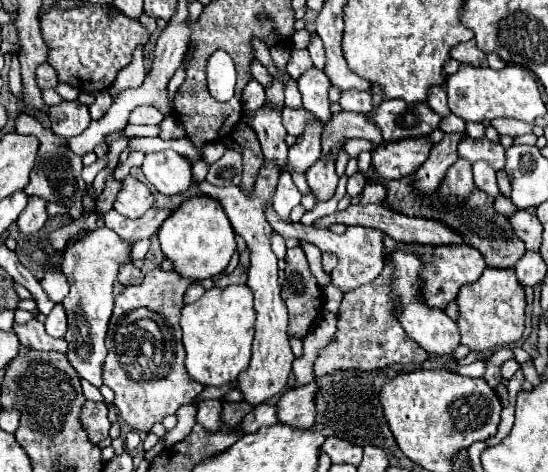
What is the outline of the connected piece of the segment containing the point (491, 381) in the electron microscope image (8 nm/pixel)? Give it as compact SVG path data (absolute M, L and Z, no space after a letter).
M498 348L490 358L486 358L486 374L484 374L484 380L490 388L496 388L500 384L500 366L510 360L514 354L510 348Z

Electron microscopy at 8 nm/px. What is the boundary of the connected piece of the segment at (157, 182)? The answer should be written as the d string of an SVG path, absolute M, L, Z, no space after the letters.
M162 150L146 154L142 162L142 172L146 180L166 196L186 192L192 184L190 164L174 150Z

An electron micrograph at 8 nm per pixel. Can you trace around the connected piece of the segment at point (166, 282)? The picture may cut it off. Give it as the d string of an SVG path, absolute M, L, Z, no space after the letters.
M154 268L146 274L144 282L138 286L126 286L116 296L114 312L110 318L110 330L106 334L108 356L104 362L104 384L110 386L116 394L114 406L120 410L122 420L134 428L136 432L148 434L156 422L162 422L168 414L176 414L176 410L184 404L192 404L196 396L204 390L204 384L192 380L184 366L184 346L182 346L182 330L180 330L180 312L184 308L184 292L192 284L188 278L176 276L174 270L164 272Z

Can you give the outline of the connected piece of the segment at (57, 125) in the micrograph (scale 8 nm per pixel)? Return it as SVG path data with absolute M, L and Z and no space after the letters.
M62 102L58 106L52 106L48 116L50 116L52 132L64 138L72 138L80 134L90 124L88 106L82 106L80 102Z

